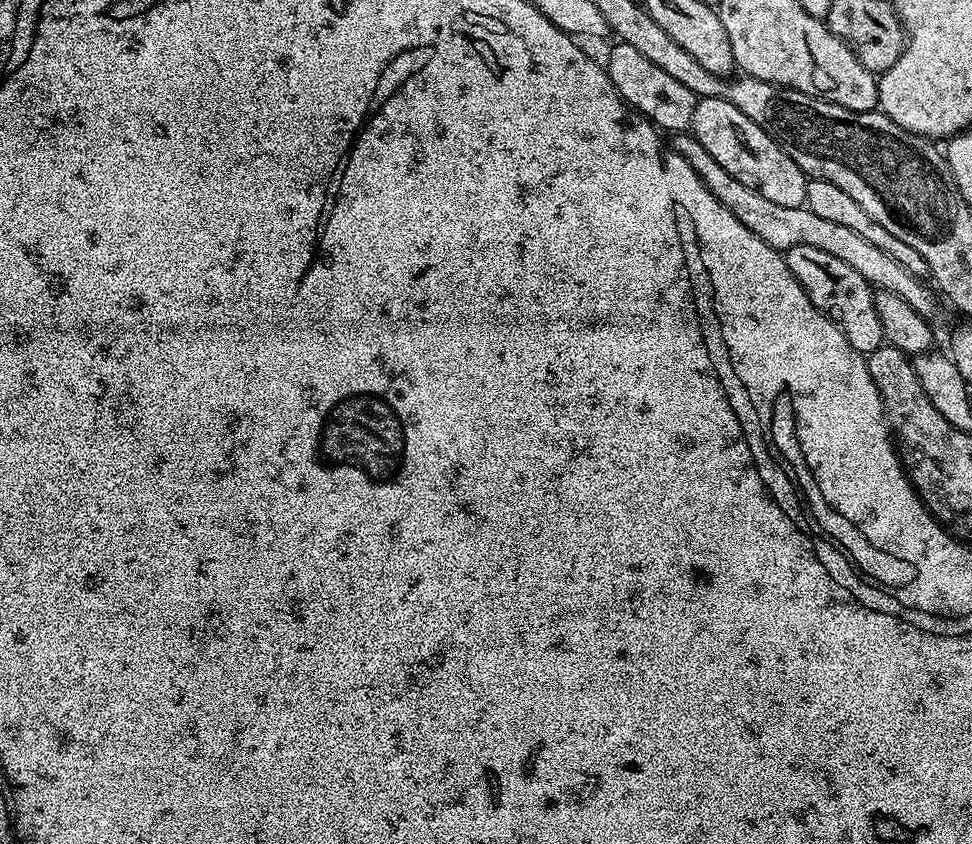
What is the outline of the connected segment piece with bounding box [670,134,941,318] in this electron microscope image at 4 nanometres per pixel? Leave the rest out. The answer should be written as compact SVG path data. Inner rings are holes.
M676 134L671 140L672 151L680 153L682 158L686 158L686 162L690 162L690 166L708 187L710 194L714 194L714 198L718 198L718 202L722 202L722 206L726 206L726 210L730 210L730 214L734 214L734 218L738 218L738 222L742 222L742 226L746 226L748 232L758 234L762 242L777 250L787 250L794 246L818 246L818 250L826 250L826 254L834 254L834 258L842 258L842 262L850 262L850 266L854 266L854 270L858 270L858 274L862 274L862 278L866 278L866 282L872 285L873 289L897 295L898 298L908 302L922 317L933 318L932 316L939 314L941 301L937 293L921 277L906 270L906 266L894 262L894 258L878 250L878 246L866 242L862 234L854 234L854 230L849 230L839 222L818 218L818 214L814 214L814 210L810 210L807 206L803 208L778 206L778 202L762 198L762 194L750 190L750 186L742 186L738 178L726 174L726 170L722 170L722 166L718 166L718 162L710 158L710 153L702 146L702 142L698 142L691 134Z

